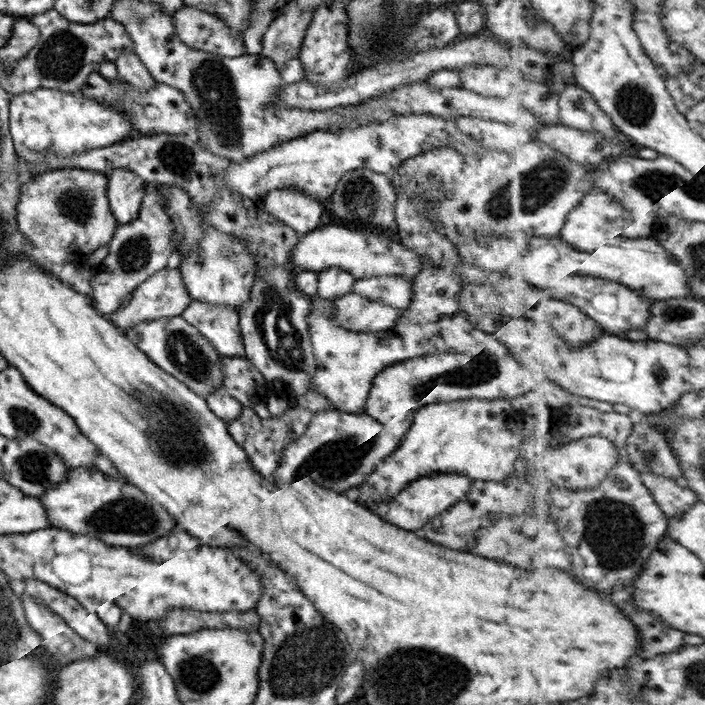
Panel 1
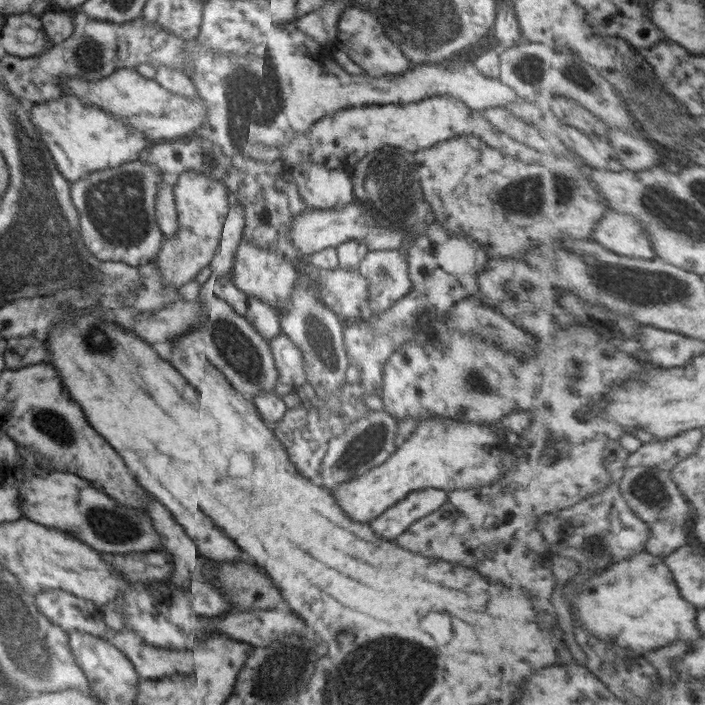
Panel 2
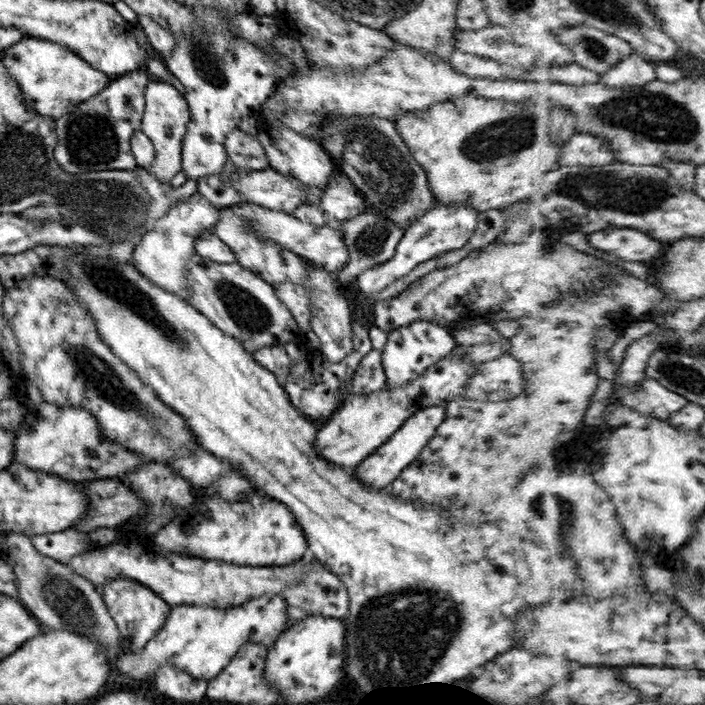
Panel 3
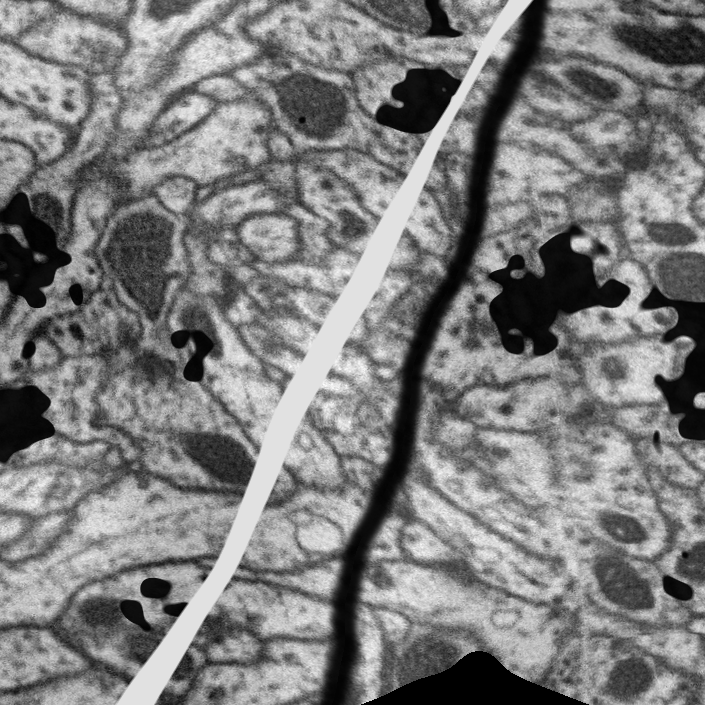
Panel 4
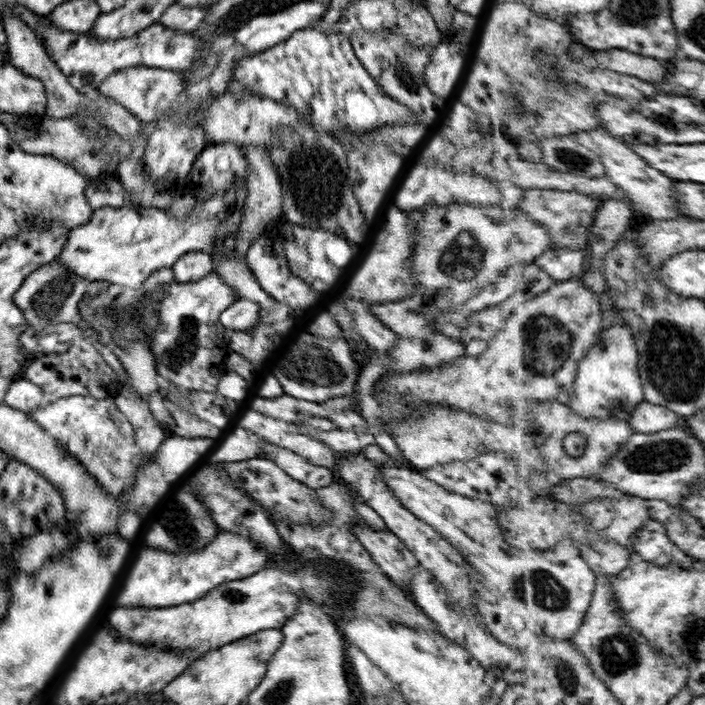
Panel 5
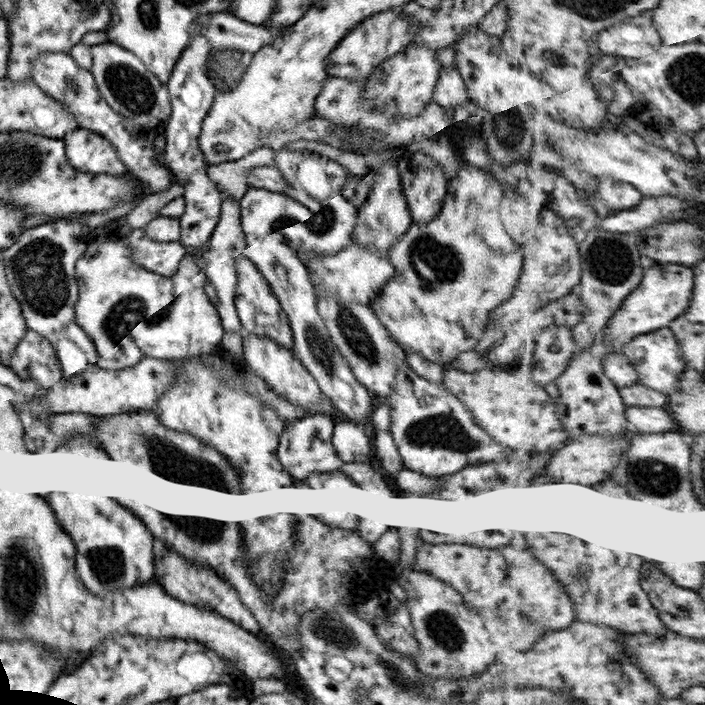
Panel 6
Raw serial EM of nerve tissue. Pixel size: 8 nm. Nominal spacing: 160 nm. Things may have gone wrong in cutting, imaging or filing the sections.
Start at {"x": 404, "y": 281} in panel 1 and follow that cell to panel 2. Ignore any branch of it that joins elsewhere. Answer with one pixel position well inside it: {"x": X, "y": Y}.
{"x": 387, "y": 276}

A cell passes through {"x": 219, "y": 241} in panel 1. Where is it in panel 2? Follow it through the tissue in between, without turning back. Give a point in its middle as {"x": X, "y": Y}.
{"x": 263, "y": 274}

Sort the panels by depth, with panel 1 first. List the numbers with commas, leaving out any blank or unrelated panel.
1, 2, 3, 4, 5, 6

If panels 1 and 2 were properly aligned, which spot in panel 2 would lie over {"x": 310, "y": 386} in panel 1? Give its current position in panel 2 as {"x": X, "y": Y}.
{"x": 335, "y": 375}

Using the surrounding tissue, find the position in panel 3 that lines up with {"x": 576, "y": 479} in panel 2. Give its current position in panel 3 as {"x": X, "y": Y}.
{"x": 589, "y": 364}

